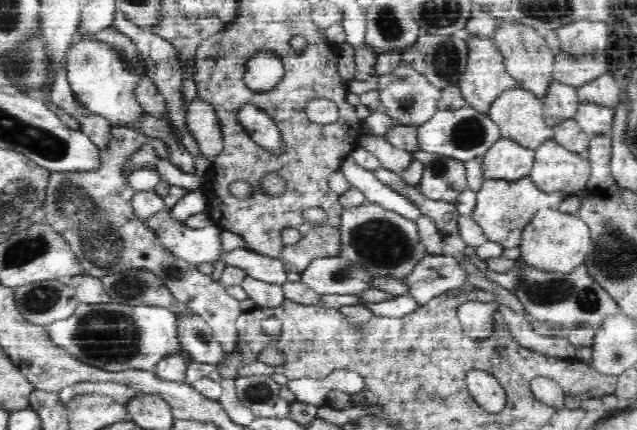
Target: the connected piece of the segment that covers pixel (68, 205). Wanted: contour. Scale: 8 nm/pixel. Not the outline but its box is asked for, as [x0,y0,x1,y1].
[45,128,242,353]

